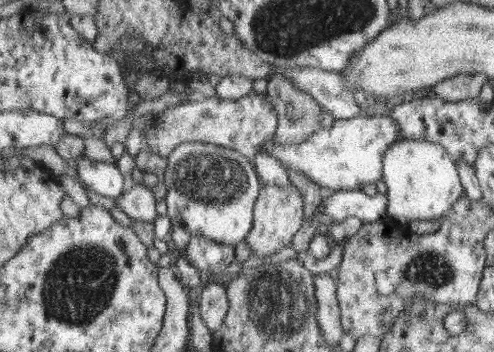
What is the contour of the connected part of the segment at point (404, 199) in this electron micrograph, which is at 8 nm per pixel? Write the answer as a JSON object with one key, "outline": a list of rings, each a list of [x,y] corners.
{"outline":[[[403,138],[387,149],[384,178],[388,190],[388,216],[401,223],[435,220],[445,216],[464,192],[460,172],[450,152],[427,139]]]}

